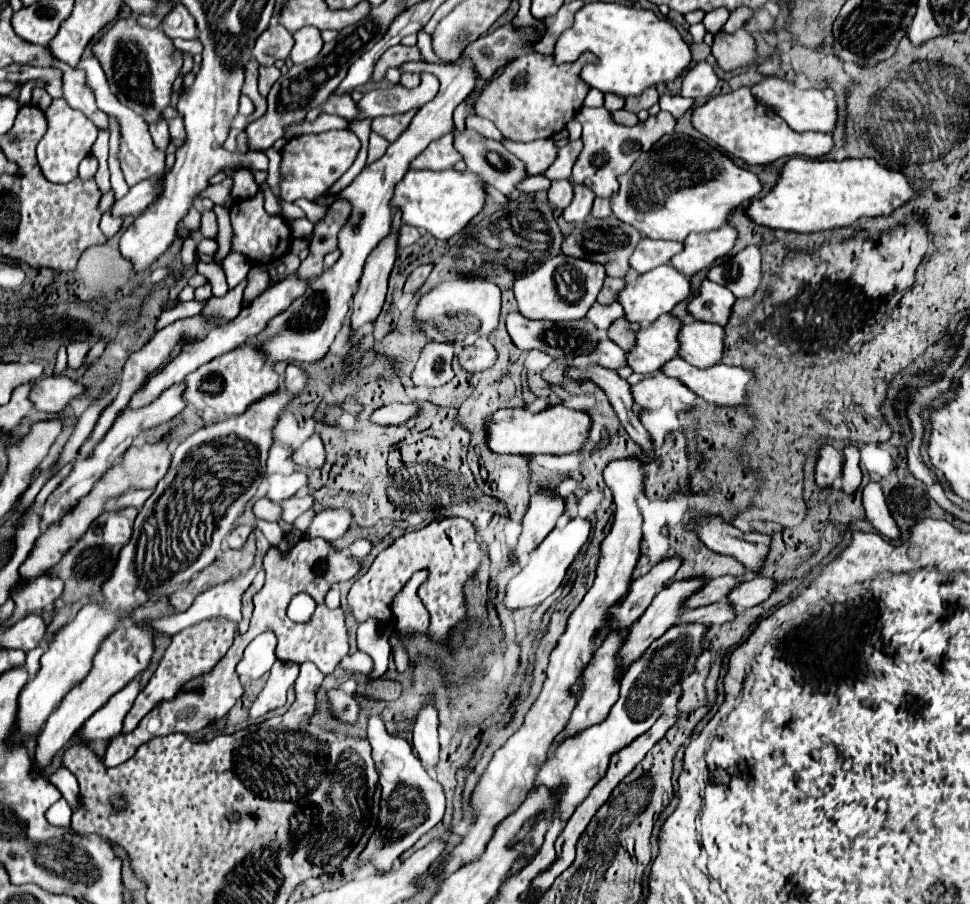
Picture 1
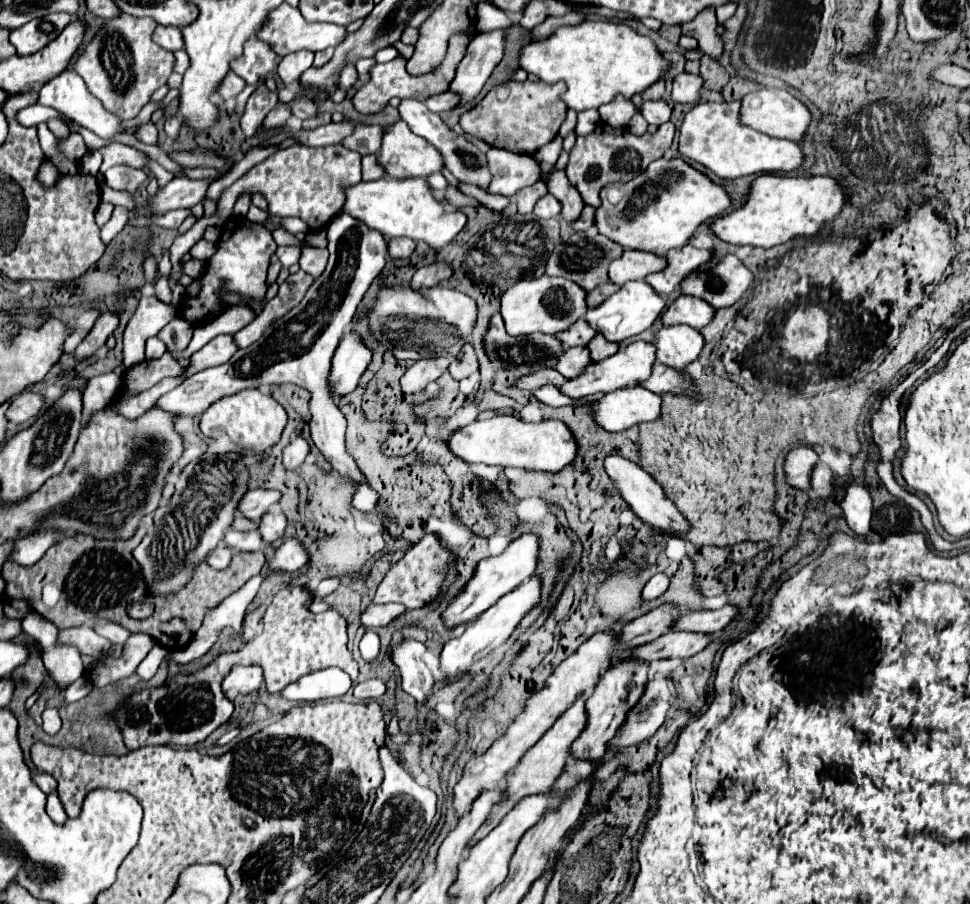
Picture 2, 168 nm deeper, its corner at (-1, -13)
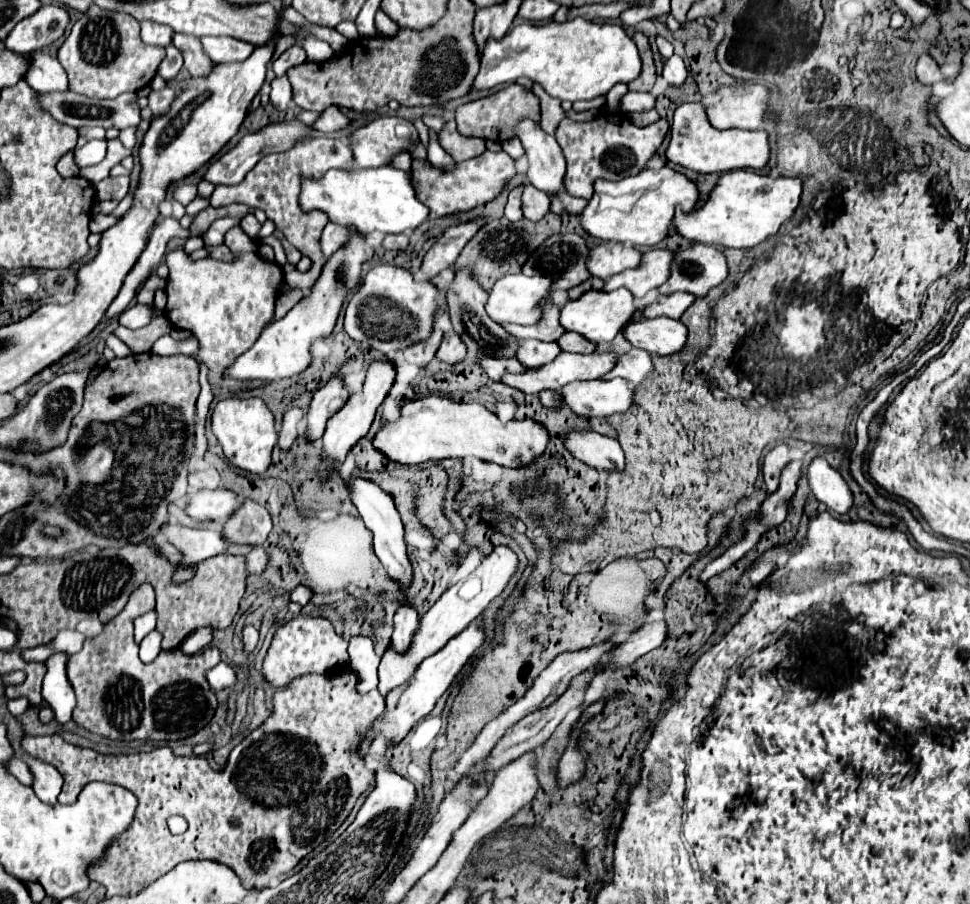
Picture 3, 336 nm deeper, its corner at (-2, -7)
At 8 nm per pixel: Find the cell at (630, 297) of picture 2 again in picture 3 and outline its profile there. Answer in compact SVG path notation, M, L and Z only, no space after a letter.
M627 289L603 293L603 291L587 291L579 299L569 301L559 315L559 325L565 331L575 331L581 337L585 337L591 343L601 343L601 341L613 341L615 335L629 323L631 315L637 309L633 307L633 295Z

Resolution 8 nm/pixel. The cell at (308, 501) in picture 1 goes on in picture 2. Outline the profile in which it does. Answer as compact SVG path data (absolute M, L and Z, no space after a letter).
M272 507L264 517L262 517L262 523L260 523L260 533L262 533L262 539L266 543L274 543L278 541L280 537L284 537L284 531L286 531L286 525L288 525L288 519L286 515L276 507Z

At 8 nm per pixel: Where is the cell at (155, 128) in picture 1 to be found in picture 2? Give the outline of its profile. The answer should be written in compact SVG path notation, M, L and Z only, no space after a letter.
M146 123L136 131L138 141L146 143L146 145L158 145L158 131L154 127L154 123Z

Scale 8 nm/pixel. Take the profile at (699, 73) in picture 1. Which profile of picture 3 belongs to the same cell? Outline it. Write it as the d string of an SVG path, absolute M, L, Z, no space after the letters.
M671 55L669 59L665 59L665 63L663 63L663 79L673 87L679 87L679 85L685 83L687 67L685 67L685 63L683 63L683 59L679 55Z

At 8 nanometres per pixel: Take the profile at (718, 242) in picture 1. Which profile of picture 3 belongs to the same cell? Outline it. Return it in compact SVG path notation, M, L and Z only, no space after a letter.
M651 249L643 253L641 267L623 271L619 275L613 275L613 279L607 279L601 291L613 291L613 289L629 289L633 297L641 299L649 291L657 289L661 283L669 277L669 265L673 261L673 251L667 249Z

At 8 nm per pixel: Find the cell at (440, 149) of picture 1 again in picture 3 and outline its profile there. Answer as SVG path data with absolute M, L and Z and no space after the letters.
M377 117L351 133L349 147L355 167L383 167L393 155L417 141L417 131L407 119Z

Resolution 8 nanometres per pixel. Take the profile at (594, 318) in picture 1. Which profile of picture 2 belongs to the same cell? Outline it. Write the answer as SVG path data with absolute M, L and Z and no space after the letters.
M580 319L580 323L576 323L576 325L572 325L570 329L558 333L556 337L558 337L560 341L564 341L564 345L568 345L568 347L574 347L574 345L586 347L596 335L598 335L598 331L596 331L586 319Z

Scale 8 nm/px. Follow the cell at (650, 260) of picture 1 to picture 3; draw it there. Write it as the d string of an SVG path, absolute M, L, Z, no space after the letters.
M597 243L589 249L589 259L585 263L593 277L605 281L625 269L637 267L639 261L641 261L641 253L629 245Z

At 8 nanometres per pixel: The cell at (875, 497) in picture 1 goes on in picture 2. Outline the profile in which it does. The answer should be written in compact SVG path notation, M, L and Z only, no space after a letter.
M848 485L844 499L842 499L842 511L850 525L850 529L858 537L870 535L870 517L872 517L872 495L862 485Z

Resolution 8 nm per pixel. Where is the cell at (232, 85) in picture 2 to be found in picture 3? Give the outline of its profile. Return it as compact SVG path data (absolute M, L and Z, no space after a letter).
M175 33L173 35L173 45L181 51L183 67L191 73L191 77L205 77L211 71L213 61L209 57L205 57L197 37Z

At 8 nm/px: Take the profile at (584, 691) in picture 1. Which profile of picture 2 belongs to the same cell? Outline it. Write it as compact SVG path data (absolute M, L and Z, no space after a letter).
M578 697L576 703L568 709L568 713L564 713L564 717L560 717L560 721L556 721L556 725L552 725L552 729L548 729L548 733L544 733L544 737L508 773L508 793L506 793L506 799L492 809L488 821L478 829L478 833L474 835L474 839L470 841L470 845L474 845L476 841L480 841L482 837L486 837L502 821L502 817L508 811L512 811L512 807L522 797L534 795L534 793L542 793L542 791L548 791L552 787L552 783L560 775L562 767L568 763L568 745L572 745L572 741L576 741L576 737L580 737L580 733L584 731L584 721L588 721L588 713L584 713L584 701L586 701L586 697Z

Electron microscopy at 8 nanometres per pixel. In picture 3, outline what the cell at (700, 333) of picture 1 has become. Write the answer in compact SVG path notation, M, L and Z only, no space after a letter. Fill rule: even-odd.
M655 317L645 321L631 321L623 329L625 339L643 351L657 353L657 355L671 355L683 349L687 341L687 327L669 317ZM649 347L649 349L647 349Z

